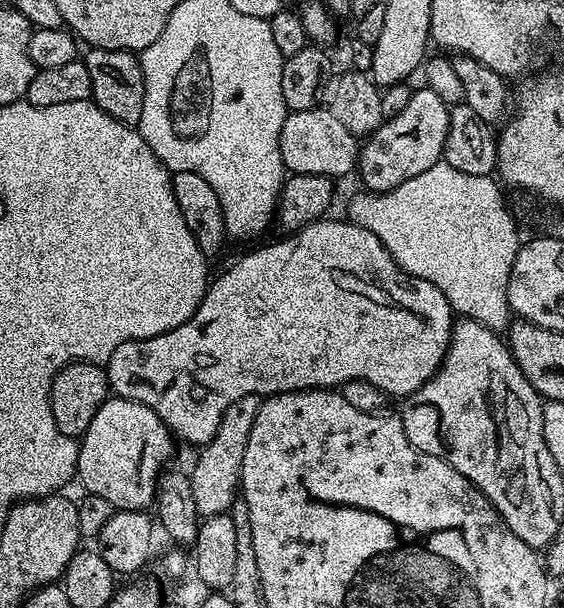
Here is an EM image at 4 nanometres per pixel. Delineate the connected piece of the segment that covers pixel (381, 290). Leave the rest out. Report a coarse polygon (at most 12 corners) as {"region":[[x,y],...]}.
{"region":[[324,217],[105,364],[206,445],[246,395],[420,391],[445,293]]}

